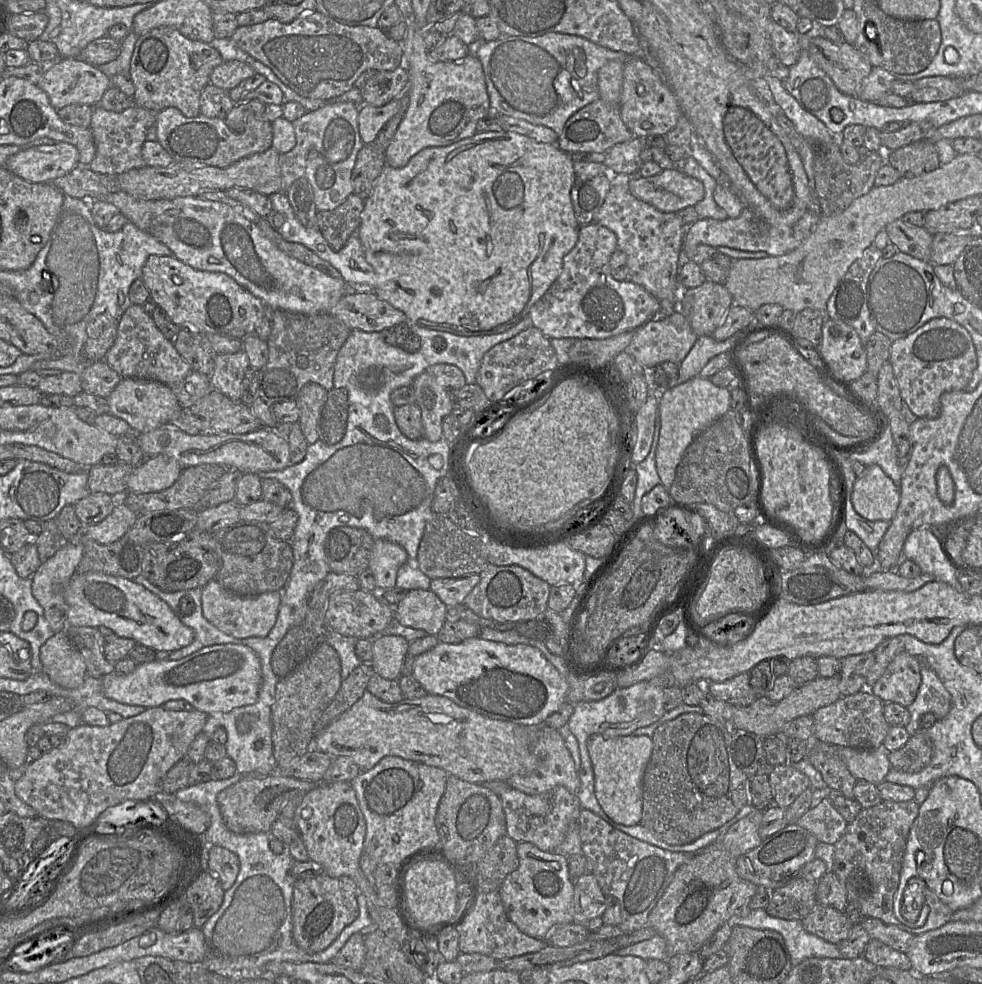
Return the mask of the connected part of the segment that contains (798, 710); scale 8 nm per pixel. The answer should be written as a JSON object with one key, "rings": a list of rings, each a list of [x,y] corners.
{"rings":[[[839,674],[833,677],[818,676],[814,680],[797,686],[788,696],[780,701],[772,701],[766,696],[758,697],[752,704],[744,707],[732,706],[731,728],[739,728],[767,737],[780,733],[794,719],[812,715],[817,709],[832,704],[842,697],[839,688]]]}

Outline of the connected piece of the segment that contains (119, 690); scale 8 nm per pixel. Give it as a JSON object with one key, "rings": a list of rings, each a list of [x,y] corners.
{"rings":[[[218,644],[179,660],[140,664],[130,674],[105,675],[102,688],[107,698],[123,704],[152,708],[170,700],[185,700],[192,708],[210,715],[255,704],[261,682],[260,660],[252,649],[241,644]]]}

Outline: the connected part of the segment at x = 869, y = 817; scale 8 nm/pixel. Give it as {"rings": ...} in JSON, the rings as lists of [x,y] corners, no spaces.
{"rings":[[[882,800],[878,805],[862,809],[854,821],[848,823],[845,833],[834,844],[832,865],[832,871],[845,886],[847,902],[857,904],[866,918],[880,919],[886,924],[895,925],[915,936],[942,927],[951,921],[954,913],[925,886],[925,903],[929,906],[929,914],[923,926],[916,928],[915,923],[909,923],[905,919],[901,921],[903,925],[894,914],[893,901],[900,882],[902,861],[911,827],[918,814],[919,805],[915,800],[906,802]]]}

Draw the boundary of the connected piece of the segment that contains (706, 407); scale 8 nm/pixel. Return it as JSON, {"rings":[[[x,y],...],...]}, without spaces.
{"rings":[[[696,376],[659,391],[660,433],[656,449],[656,470],[662,484],[670,488],[684,451],[714,421],[730,410],[730,390],[718,387],[710,379]]]}

